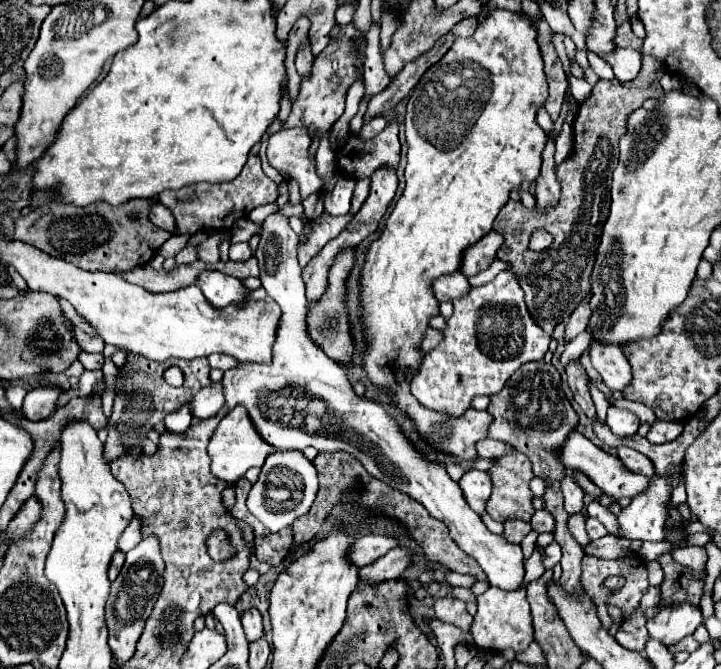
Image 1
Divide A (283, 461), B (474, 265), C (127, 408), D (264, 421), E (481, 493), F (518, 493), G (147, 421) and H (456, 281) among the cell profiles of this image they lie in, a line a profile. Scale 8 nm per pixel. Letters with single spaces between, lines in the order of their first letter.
A
B
C G
D
E
F
H

